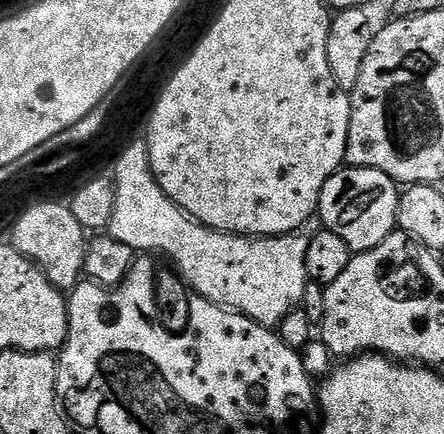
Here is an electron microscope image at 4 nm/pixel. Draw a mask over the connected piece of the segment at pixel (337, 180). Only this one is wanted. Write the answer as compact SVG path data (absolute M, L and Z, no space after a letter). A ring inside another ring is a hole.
M344 167L328 178L320 194L318 217L322 218L322 225L329 231L335 232L353 253L369 251L383 242L390 234L394 233L397 223L398 204L400 202L400 189L391 181L386 173L378 169L359 169L357 167Z

